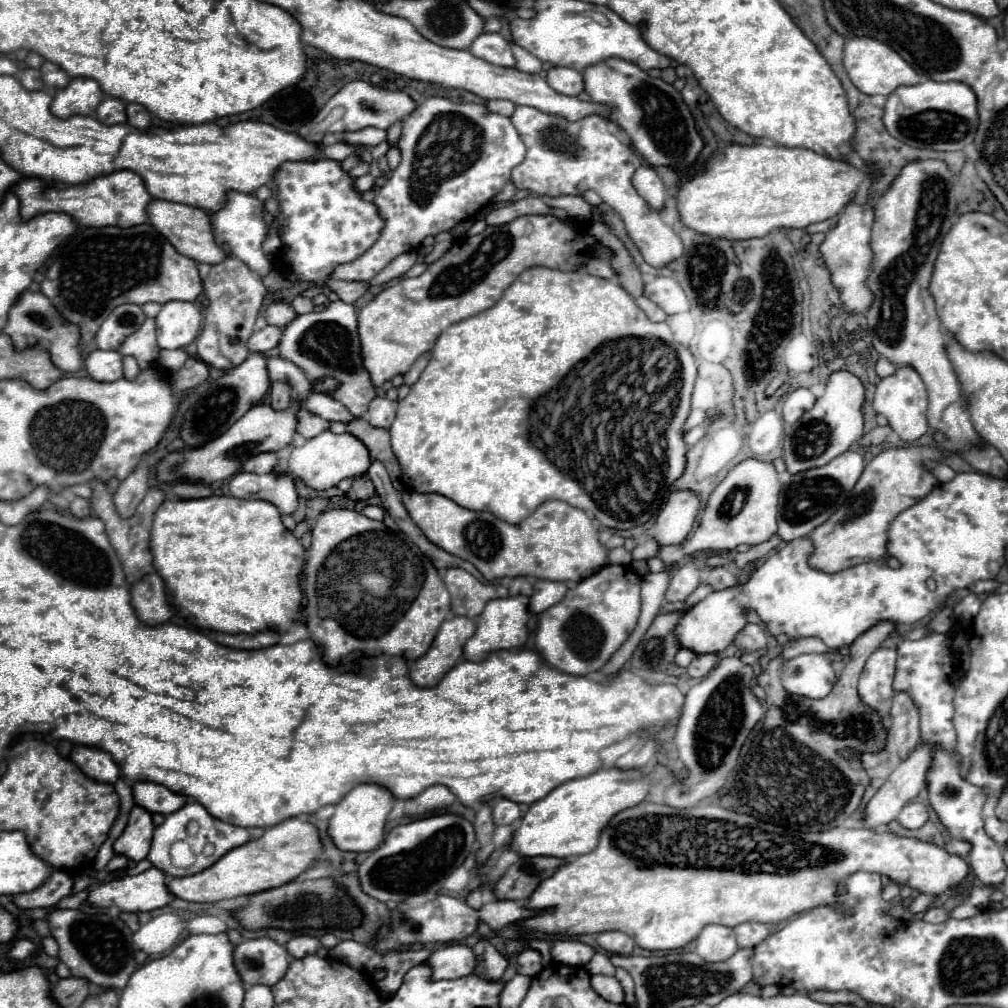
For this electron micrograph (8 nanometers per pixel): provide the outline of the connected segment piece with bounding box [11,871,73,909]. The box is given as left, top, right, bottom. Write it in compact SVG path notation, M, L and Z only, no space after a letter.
M55 871L45 885L41 885L37 891L19 893L13 895L13 903L19 909L37 909L37 907L55 907L63 897L71 895L73 879L65 871Z

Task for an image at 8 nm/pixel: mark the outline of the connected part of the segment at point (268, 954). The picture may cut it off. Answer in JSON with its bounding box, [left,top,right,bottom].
[235,937,291,985]

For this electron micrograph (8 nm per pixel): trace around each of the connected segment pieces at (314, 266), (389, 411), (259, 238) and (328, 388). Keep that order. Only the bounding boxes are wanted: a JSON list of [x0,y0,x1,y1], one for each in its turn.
[[273,161,381,285],[365,397,397,429],[211,191,271,277],[313,377,339,393]]

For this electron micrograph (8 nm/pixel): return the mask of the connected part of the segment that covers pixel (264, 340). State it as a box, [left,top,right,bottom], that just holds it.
[247,325,281,353]

